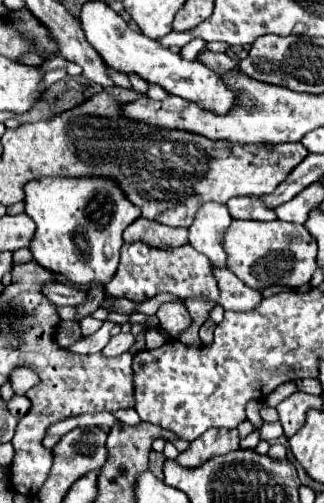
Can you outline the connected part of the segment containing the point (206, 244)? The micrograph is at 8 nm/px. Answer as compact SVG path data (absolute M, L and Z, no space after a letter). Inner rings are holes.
M206 203L190 225L190 245L204 253L216 269L228 269L228 253L222 247L222 237L230 223L232 217L226 205Z

